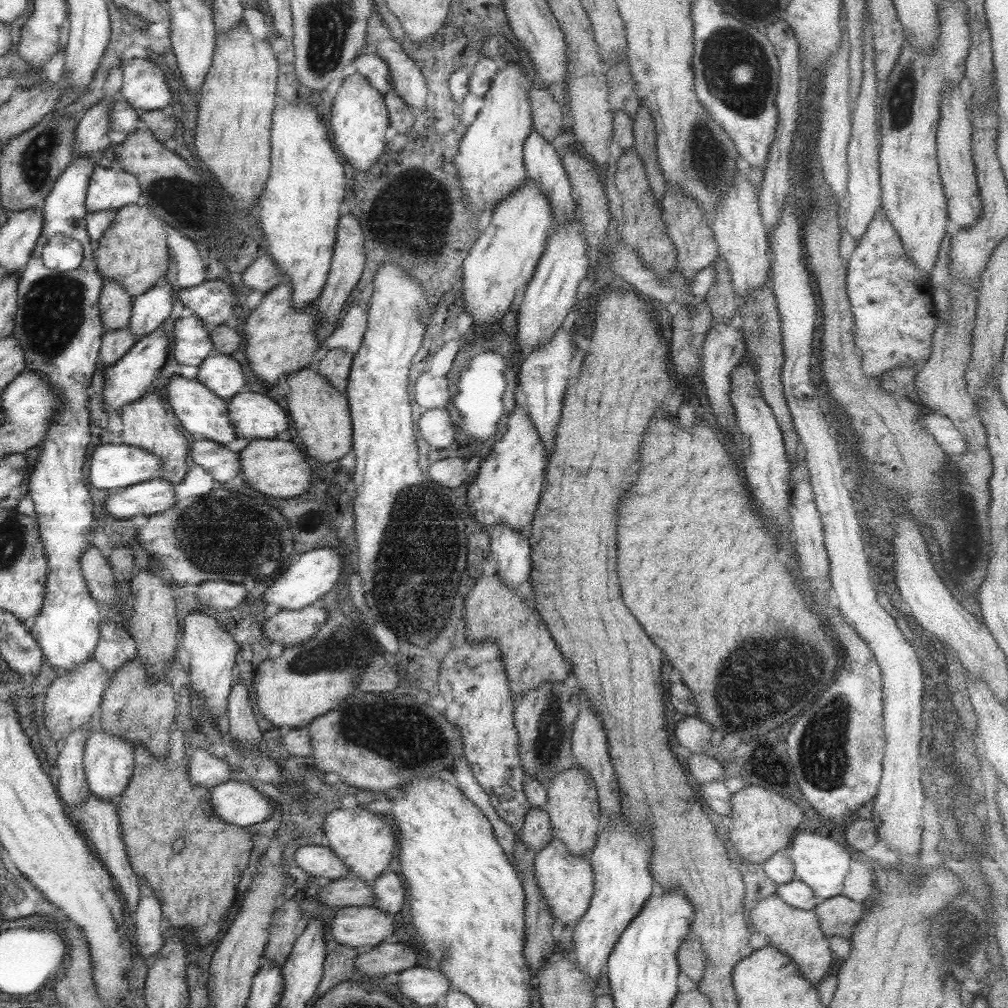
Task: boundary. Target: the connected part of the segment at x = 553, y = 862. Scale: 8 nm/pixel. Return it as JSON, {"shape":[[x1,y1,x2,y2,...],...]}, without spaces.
{"shape":[[553,838,547,846,535,853,532,871,537,889,541,891,553,921,559,920,565,927,585,914,593,889,592,868,588,865,585,854,571,856,561,841]]}

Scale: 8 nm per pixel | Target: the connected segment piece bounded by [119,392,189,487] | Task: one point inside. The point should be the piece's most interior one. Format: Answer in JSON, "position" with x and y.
{"position":[148,424]}

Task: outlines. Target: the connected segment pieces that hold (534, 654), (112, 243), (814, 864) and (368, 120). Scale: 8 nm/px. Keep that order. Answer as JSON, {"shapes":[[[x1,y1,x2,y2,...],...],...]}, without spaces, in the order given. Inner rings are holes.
{"shapes":[[[481,575,464,598,460,621,467,642,492,640,499,649,507,686,513,700,524,692,548,682,562,682,571,673,568,660,561,656,549,631,522,595,509,590,496,575]],[[129,204,116,210,111,224,101,238,96,240,96,247,92,252,97,273,105,281,119,283,131,300,149,291,166,274,169,254,163,224,146,205,139,207]],[[801,832,788,844,789,860,792,862,792,877,798,882,807,885,817,902,839,896,843,880,848,874,850,856,838,842,833,842,831,838,813,832]],[[355,72,348,74,341,80,341,84,335,94,333,94,333,97,329,123,327,125,331,144,341,156,341,159,344,158,347,161,350,168,353,170,367,170,383,154,384,146,387,143,383,140,383,133,388,126,388,114,382,94,377,92,372,86,369,86,369,83,362,77,362,74]]]}

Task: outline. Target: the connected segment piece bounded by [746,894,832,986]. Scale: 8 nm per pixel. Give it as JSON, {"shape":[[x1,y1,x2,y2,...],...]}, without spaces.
{"shape":[[772,894,756,902,746,914,751,932,762,934,766,944,774,946,781,954,793,960,807,982,816,986,831,969,828,938,819,930,820,924,814,911,797,910]]}

